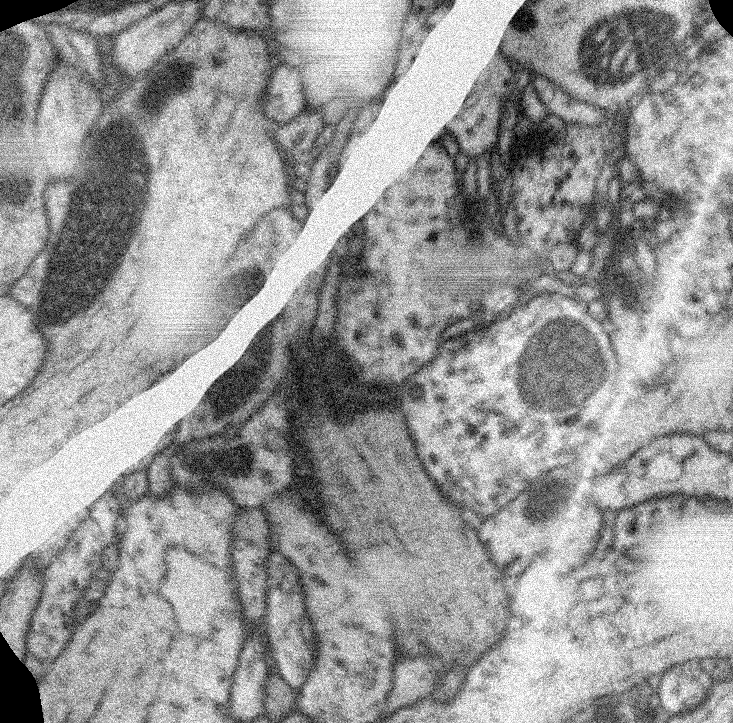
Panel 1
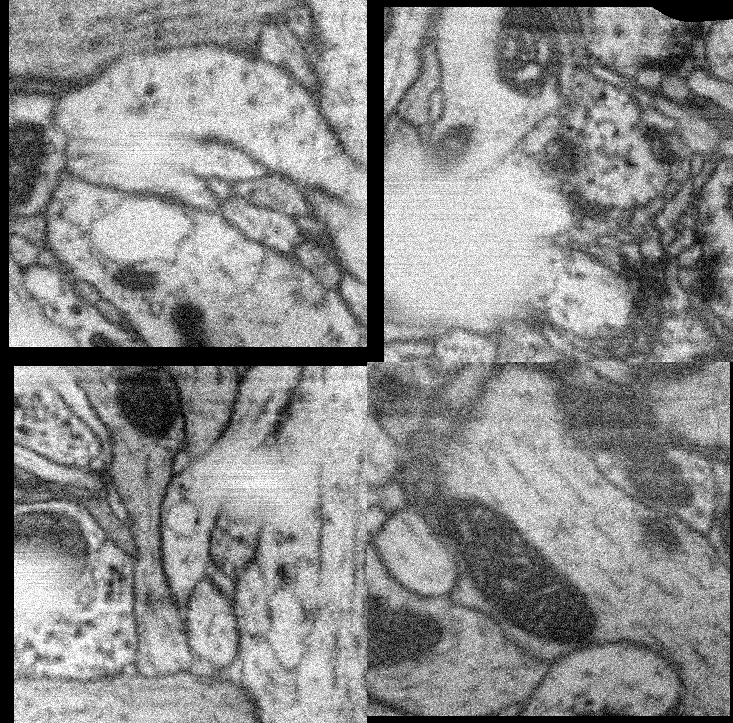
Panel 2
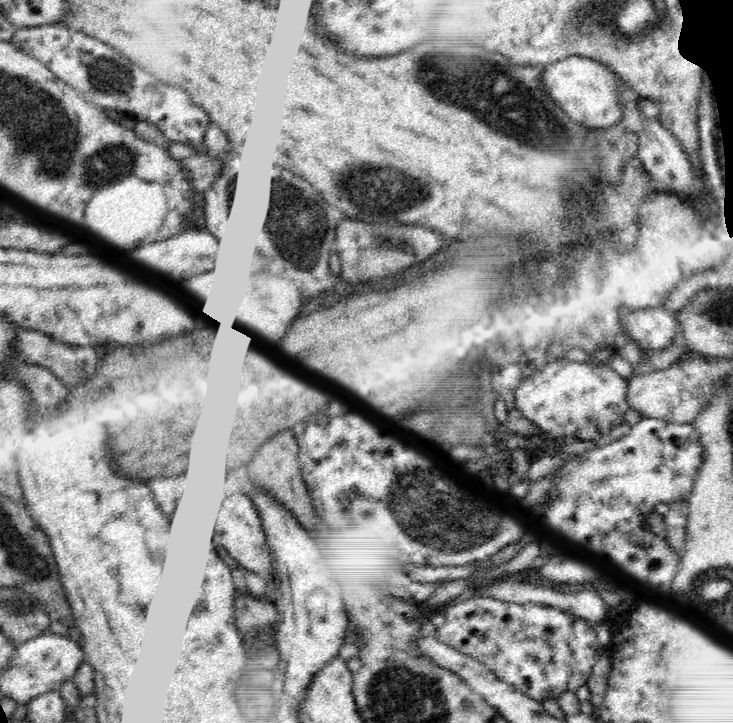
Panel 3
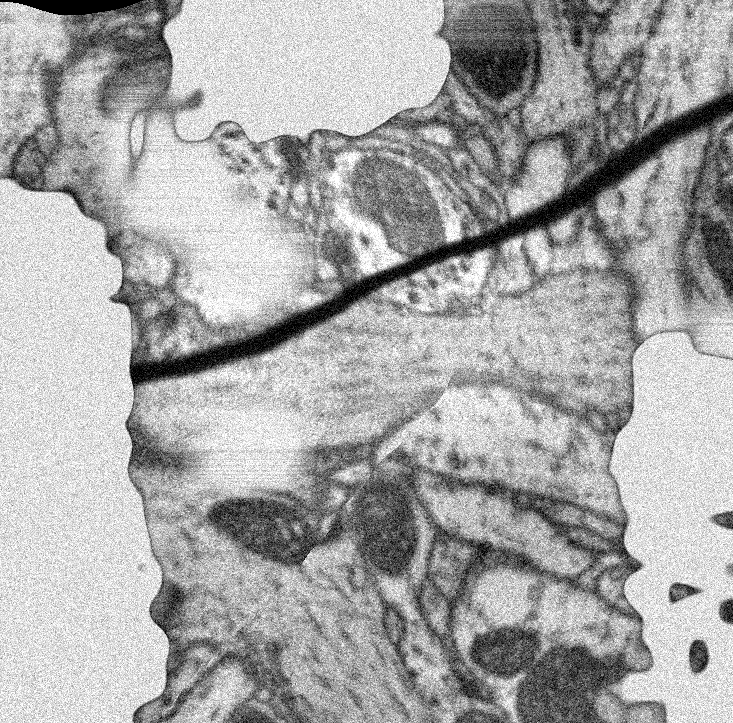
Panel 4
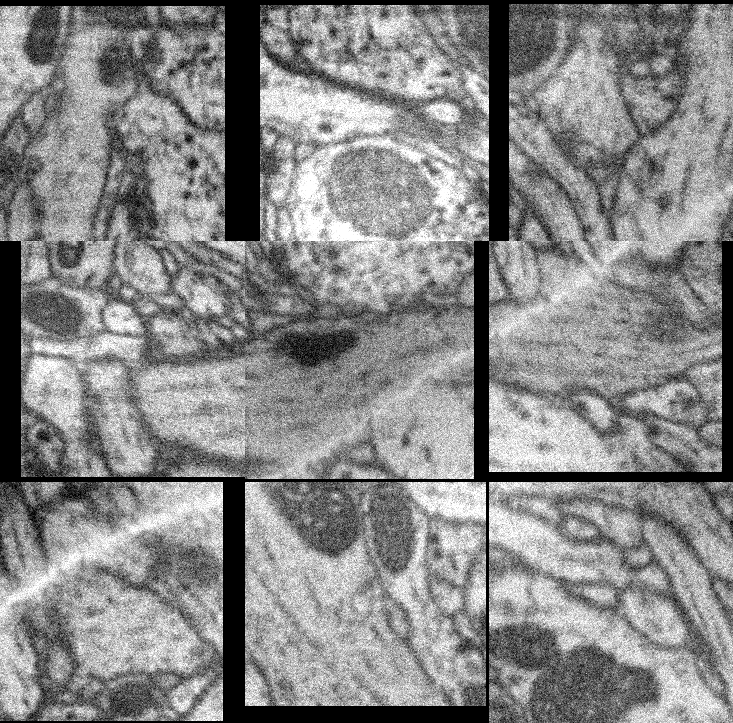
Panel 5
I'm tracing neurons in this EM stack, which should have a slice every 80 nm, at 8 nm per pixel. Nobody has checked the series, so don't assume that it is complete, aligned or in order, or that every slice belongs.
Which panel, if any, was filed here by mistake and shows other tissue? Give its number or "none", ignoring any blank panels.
none

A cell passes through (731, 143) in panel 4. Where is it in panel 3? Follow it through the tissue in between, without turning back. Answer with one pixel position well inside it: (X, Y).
(46, 663)

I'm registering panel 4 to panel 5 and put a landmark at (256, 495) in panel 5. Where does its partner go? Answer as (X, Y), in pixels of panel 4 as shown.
(197, 525)

